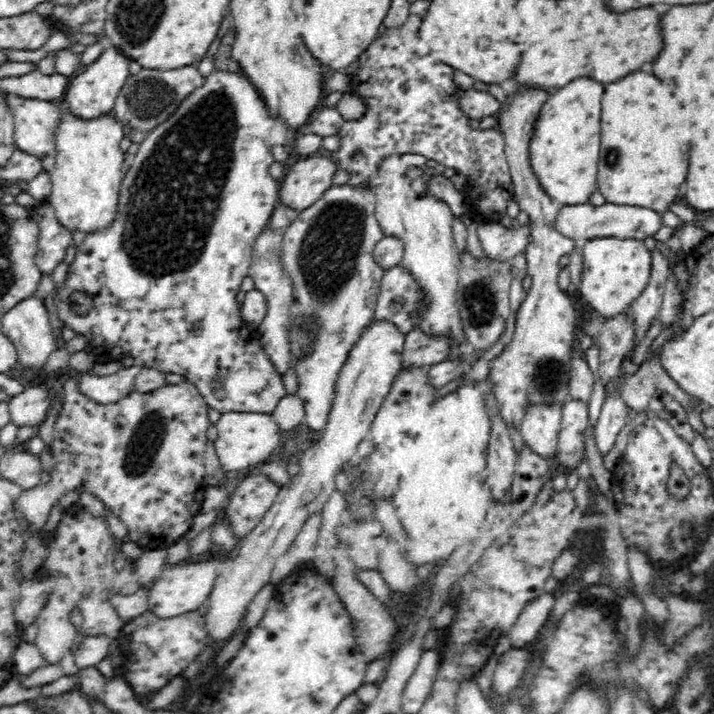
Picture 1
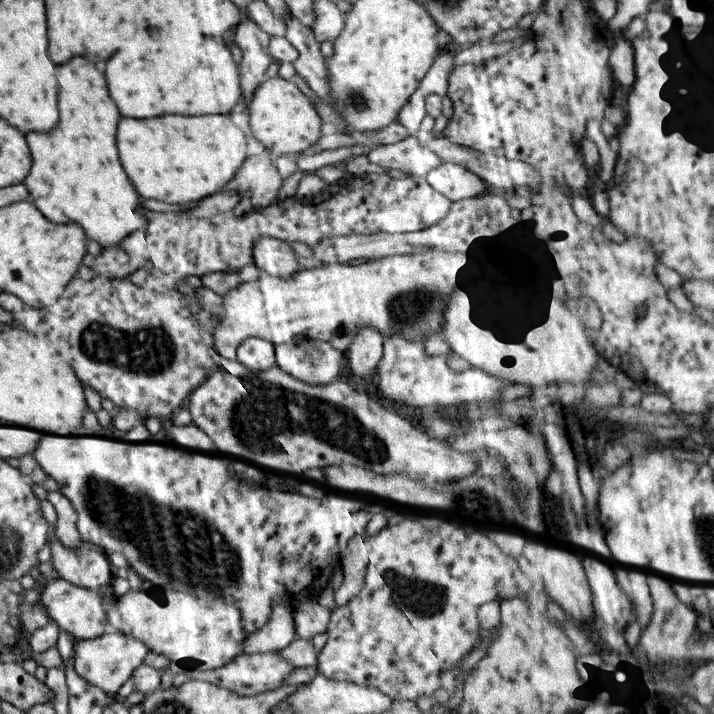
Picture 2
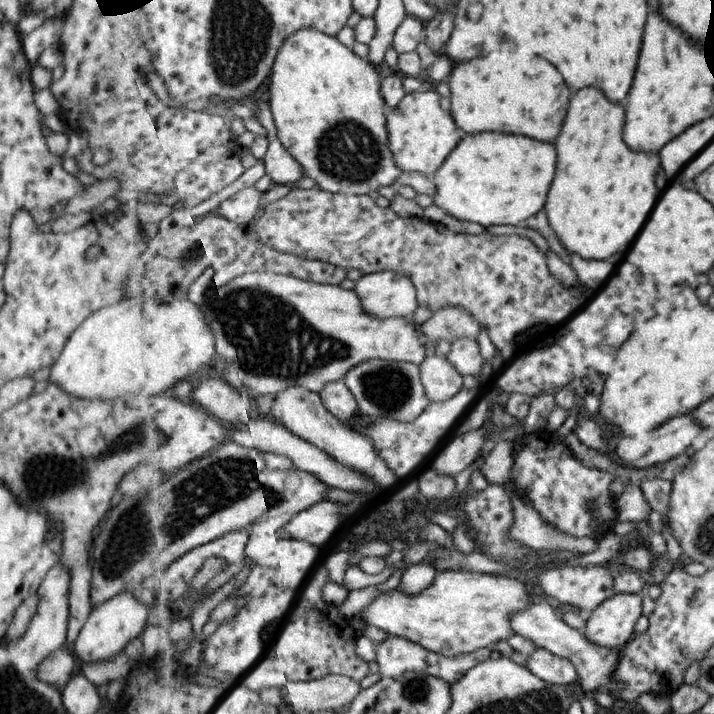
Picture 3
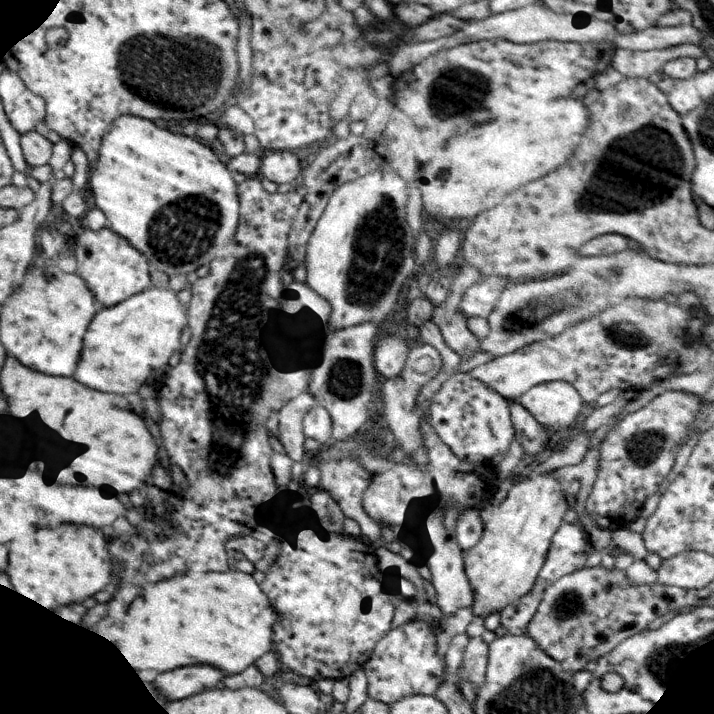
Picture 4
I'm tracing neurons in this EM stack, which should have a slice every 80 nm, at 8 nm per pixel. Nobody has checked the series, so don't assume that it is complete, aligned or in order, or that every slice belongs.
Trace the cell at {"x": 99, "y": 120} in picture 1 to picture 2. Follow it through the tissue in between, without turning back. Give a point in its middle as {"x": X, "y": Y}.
{"x": 194, "y": 634}

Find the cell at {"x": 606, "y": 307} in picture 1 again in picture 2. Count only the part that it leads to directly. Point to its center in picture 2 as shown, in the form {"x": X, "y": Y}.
{"x": 282, "y": 119}

